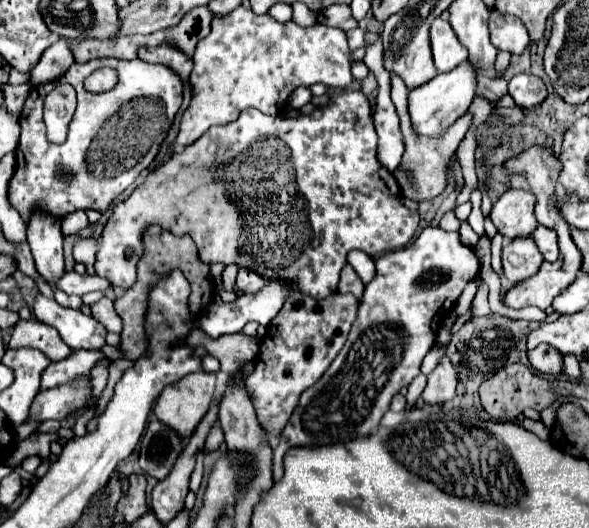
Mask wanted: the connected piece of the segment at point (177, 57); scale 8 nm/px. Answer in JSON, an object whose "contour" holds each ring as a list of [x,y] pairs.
{"contour":[[[162,42],[152,48],[140,48],[138,58],[144,62],[154,62],[154,64],[170,68],[172,72],[176,72],[182,78],[182,82],[188,80],[192,68],[194,68],[194,60],[170,42]]]}

